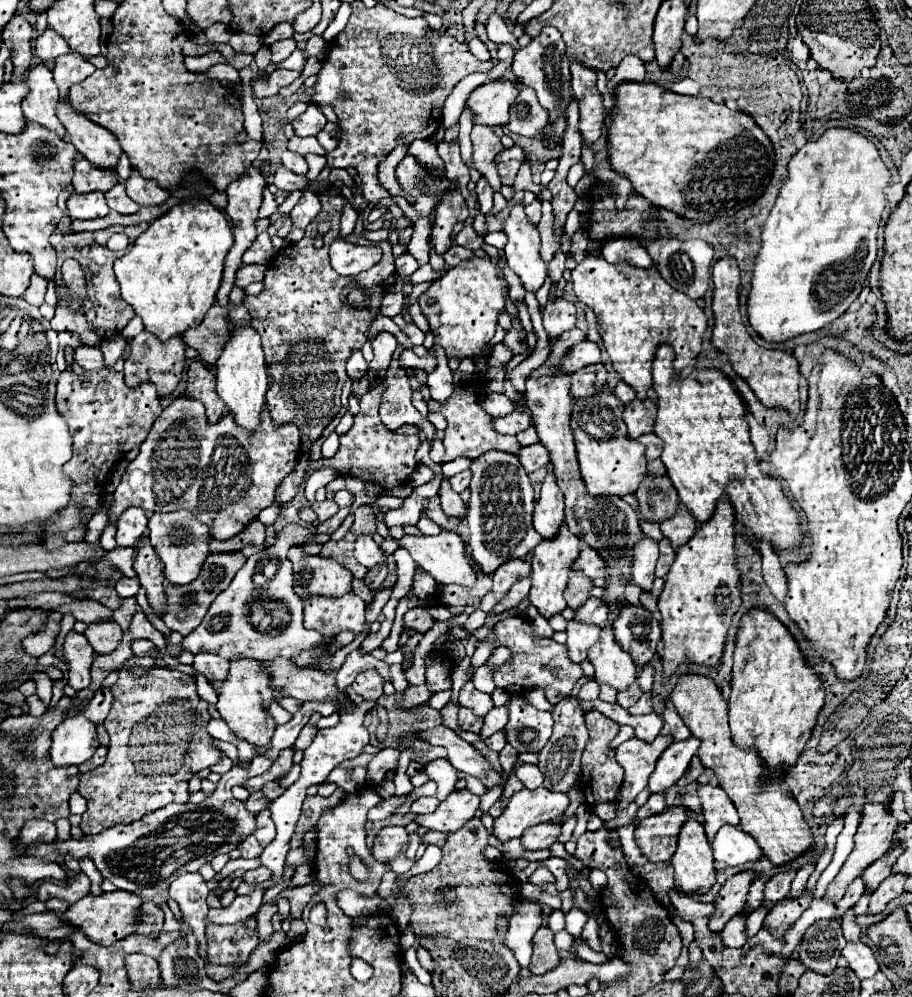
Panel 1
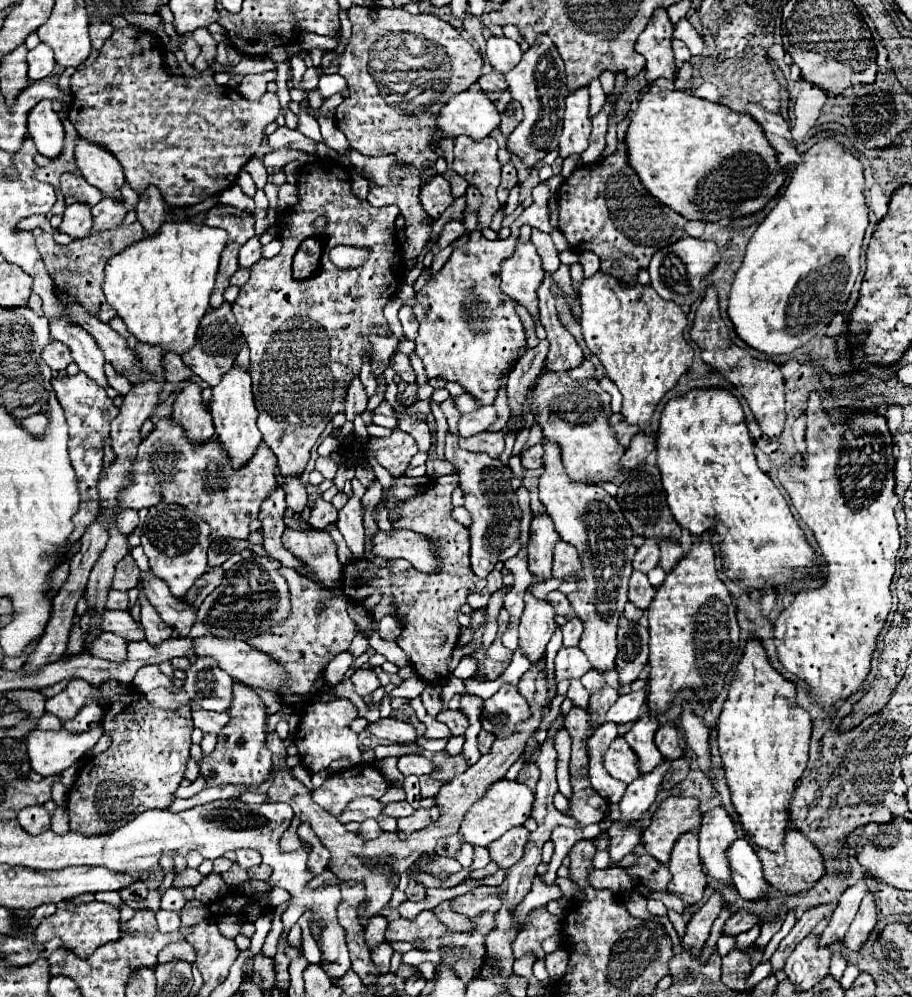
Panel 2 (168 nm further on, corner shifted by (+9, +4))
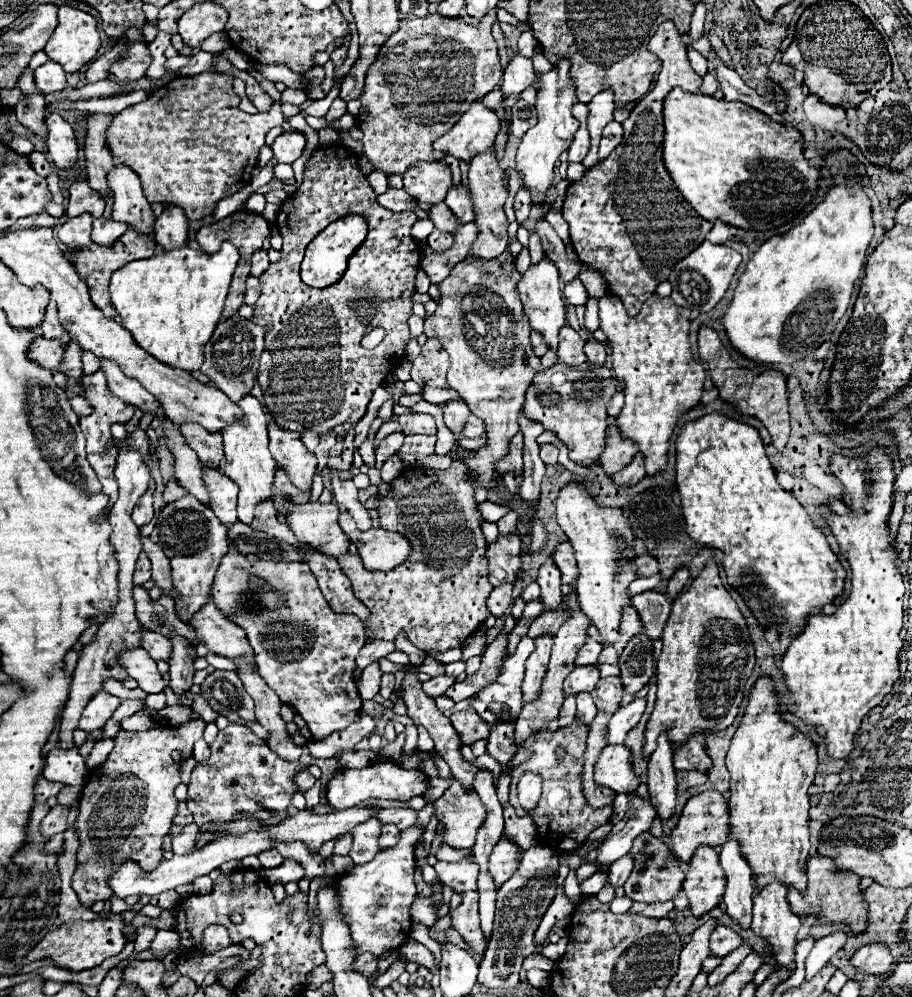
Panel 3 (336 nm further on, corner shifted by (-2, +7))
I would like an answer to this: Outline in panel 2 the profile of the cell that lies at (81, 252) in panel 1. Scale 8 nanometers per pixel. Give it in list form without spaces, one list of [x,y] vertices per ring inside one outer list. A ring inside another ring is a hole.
[[[135,221],[131,225],[123,225],[123,227],[117,227],[111,231],[89,235],[79,241],[71,241],[69,245],[57,245],[53,241],[51,233],[43,233],[41,237],[37,237],[37,249],[41,253],[41,259],[45,261],[45,267],[51,275],[51,279],[55,281],[55,285],[61,291],[65,291],[67,295],[71,295],[73,299],[77,299],[91,315],[99,317],[103,323],[109,323],[115,317],[115,309],[105,301],[105,295],[101,289],[105,263],[107,263],[107,259],[111,259],[111,255],[117,255],[119,251],[123,251],[123,247],[129,247],[131,243],[137,243],[143,237],[145,237],[145,231]]]

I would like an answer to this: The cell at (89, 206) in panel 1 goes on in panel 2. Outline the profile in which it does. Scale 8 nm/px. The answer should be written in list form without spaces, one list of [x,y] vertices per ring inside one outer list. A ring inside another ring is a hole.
[[[73,203],[65,207],[59,231],[67,233],[71,239],[85,239],[89,235],[91,225],[91,207],[87,207],[85,203]]]

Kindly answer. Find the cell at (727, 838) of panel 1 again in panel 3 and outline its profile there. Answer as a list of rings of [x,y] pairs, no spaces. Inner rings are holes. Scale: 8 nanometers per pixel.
[[[774,880],[766,884],[764,888],[754,890],[754,918],[752,918],[752,930],[760,936],[764,936],[772,944],[772,956],[776,956],[778,966],[786,966],[790,970],[796,968],[794,964],[794,946],[796,946],[796,934],[800,928],[800,918],[790,910],[788,898],[786,898],[786,888]]]

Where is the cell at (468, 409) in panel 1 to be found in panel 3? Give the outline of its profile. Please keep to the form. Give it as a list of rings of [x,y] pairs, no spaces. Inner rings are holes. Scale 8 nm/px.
[[[520,432],[510,440],[510,450],[502,460],[496,462],[496,468],[500,474],[506,474],[506,472],[520,474],[522,472],[522,434]]]

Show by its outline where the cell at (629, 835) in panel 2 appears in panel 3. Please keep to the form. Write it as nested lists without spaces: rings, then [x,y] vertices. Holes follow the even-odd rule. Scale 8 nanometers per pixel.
[[[626,854],[618,862],[610,864],[610,870],[608,870],[610,884],[612,886],[622,886],[626,882],[626,878],[630,876],[630,872],[632,872],[632,864],[634,864],[634,858],[630,854]]]

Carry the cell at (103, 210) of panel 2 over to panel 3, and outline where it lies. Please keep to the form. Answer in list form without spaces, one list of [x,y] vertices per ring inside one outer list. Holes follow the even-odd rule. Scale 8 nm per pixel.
[[[96,218],[92,240],[102,246],[110,246],[114,240],[118,240],[128,230],[126,222],[116,222],[114,218]]]

